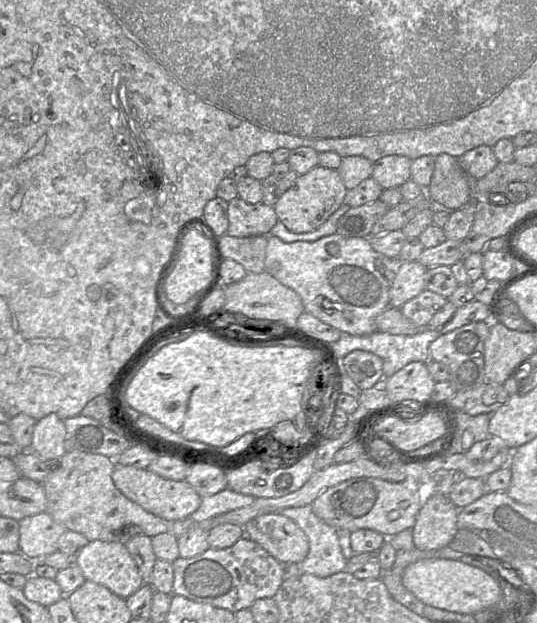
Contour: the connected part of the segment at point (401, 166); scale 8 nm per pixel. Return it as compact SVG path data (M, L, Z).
M401 155L385 156L373 163L371 177L383 188L401 187L410 179L412 160Z

